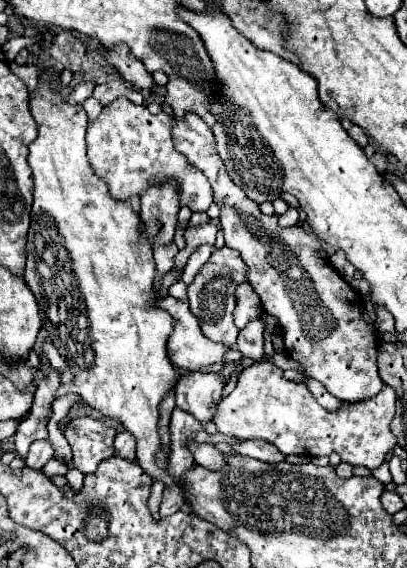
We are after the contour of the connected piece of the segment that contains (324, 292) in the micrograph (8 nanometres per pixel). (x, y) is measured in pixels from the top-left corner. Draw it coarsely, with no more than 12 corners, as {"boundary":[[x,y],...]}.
{"boundary":[[199,115],[175,149],[203,171],[225,245],[289,357],[341,401],[383,389],[361,295],[229,179]]}

